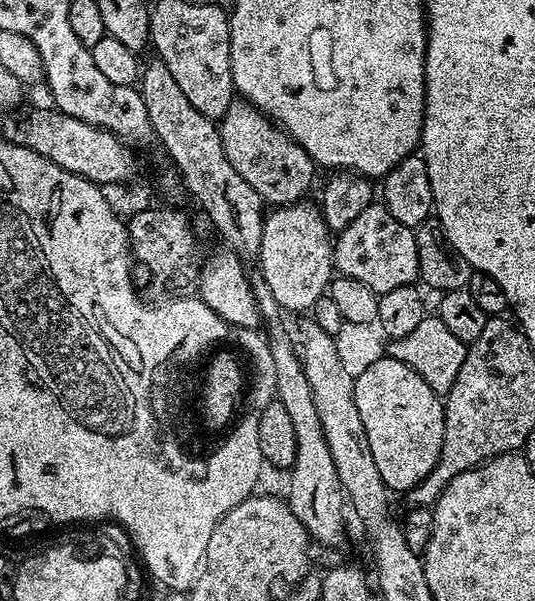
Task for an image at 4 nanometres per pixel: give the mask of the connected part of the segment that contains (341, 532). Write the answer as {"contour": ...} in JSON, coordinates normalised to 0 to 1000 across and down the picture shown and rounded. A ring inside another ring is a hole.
{"contour":[[[477,469],[471,479],[493,544],[497,537],[493,556],[507,581],[508,602],[516,607],[516,667],[527,676],[531,687],[538,687],[538,700],[546,700],[546,715],[553,724],[553,760],[550,775],[538,784],[538,835],[546,854],[553,854],[553,867],[568,874],[589,905],[604,903],[609,910],[632,910],[647,897],[647,857],[639,852],[643,819],[636,807],[636,794],[628,794],[628,774],[621,774],[621,754],[613,754],[613,734],[606,734],[606,714],[598,714],[598,694],[591,689],[583,651],[576,647],[576,631],[568,627],[564,602],[557,599],[544,552],[535,552],[535,544],[527,539],[527,512],[508,494],[497,471]]]}

